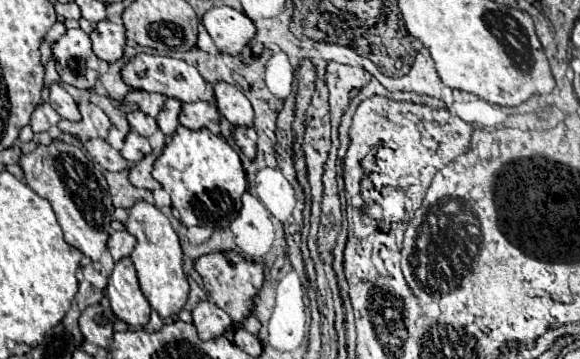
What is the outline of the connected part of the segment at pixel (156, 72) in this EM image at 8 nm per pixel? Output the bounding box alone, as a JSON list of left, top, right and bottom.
[122,53,214,103]

